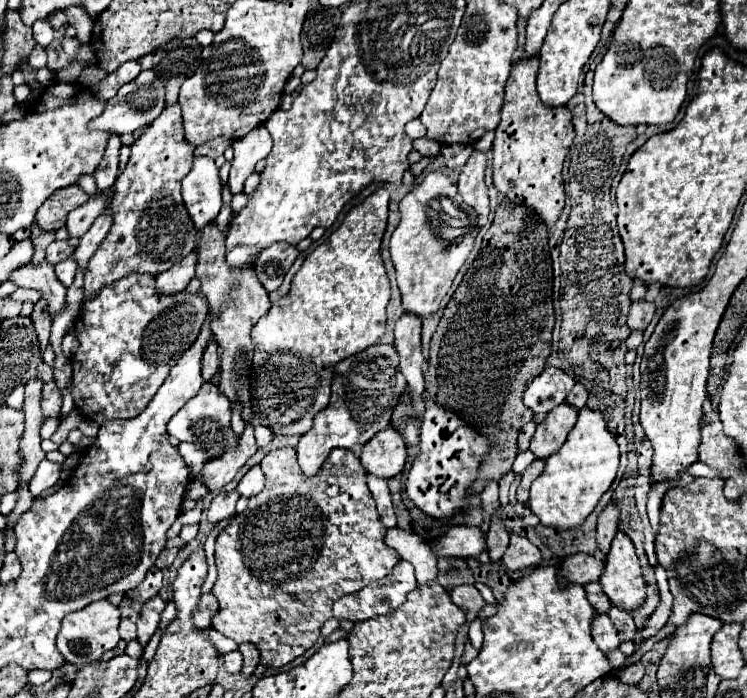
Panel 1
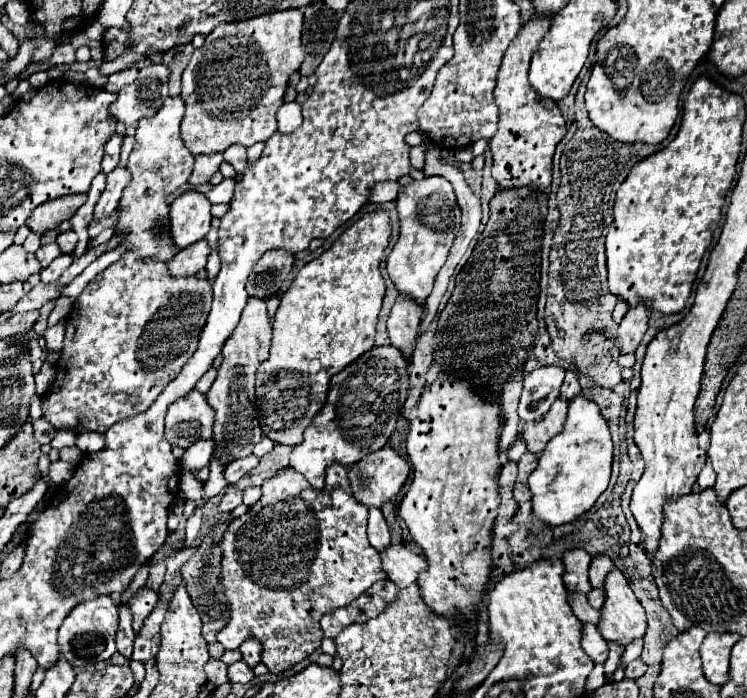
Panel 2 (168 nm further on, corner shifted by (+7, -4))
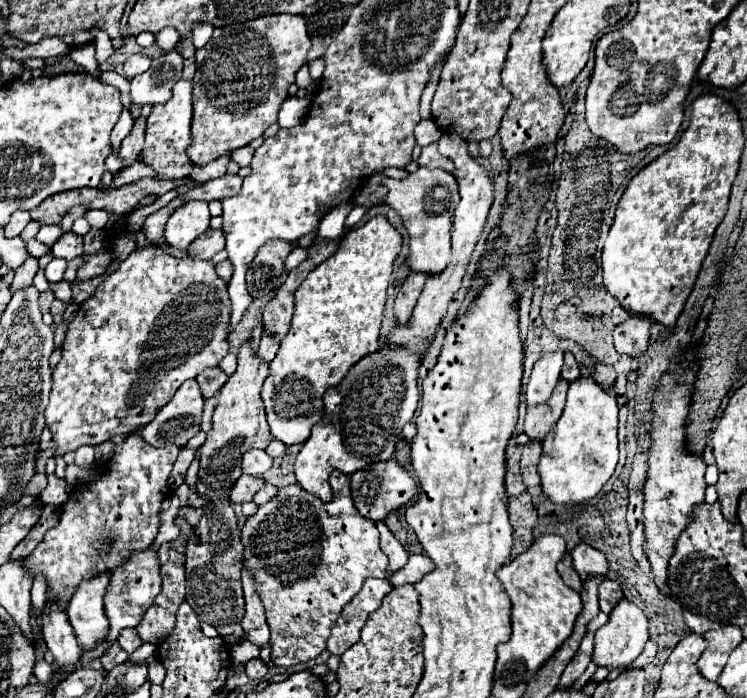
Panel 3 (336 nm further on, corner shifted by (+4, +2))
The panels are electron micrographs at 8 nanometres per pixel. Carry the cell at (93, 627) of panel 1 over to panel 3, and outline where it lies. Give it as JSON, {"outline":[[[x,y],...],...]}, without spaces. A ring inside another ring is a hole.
{"outline":[[[105,572],[103,576],[83,580],[75,596],[71,598],[71,604],[67,606],[71,626],[83,650],[95,648],[95,644],[103,640],[109,632],[107,628],[109,622],[103,608],[103,596],[105,596],[107,584],[109,584],[109,576]]]}

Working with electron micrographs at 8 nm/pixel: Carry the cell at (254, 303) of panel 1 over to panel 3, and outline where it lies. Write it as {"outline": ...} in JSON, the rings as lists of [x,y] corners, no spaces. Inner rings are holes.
{"outline":[[[249,342],[241,346],[237,354],[239,366],[233,376],[225,382],[225,386],[217,392],[219,406],[211,418],[211,430],[207,432],[207,440],[199,448],[199,480],[197,494],[205,500],[203,514],[199,524],[193,528],[193,534],[187,542],[185,550],[185,570],[187,570],[187,604],[195,610],[195,614],[211,624],[221,638],[235,638],[241,642],[245,632],[241,628],[241,620],[245,616],[245,602],[241,590],[241,568],[243,568],[243,542],[241,530],[237,526],[237,516],[233,512],[229,490],[235,480],[239,480],[241,472],[241,456],[249,448],[267,448],[273,440],[265,408],[261,400],[263,380],[269,376],[269,366],[259,360],[251,352]]]}

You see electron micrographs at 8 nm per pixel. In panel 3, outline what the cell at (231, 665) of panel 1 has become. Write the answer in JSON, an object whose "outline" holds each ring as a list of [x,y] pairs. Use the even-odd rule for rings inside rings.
{"outline":[[[253,658],[247,662],[247,676],[251,680],[261,680],[267,674],[267,664],[263,664],[261,658]]]}

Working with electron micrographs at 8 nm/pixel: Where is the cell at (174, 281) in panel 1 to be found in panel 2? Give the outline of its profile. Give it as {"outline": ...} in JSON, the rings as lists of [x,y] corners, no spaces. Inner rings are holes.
{"outline":[[[198,240],[194,246],[178,250],[176,258],[172,258],[172,262],[168,262],[168,272],[174,278],[194,276],[198,270],[202,270],[206,266],[208,254],[210,254],[208,242],[206,240]]]}

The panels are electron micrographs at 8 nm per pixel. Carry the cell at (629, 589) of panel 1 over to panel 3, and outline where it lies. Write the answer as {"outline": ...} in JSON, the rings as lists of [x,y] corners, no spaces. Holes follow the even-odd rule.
{"outline":[[[623,598],[613,612],[609,614],[609,622],[595,632],[595,650],[593,650],[593,662],[597,666],[605,666],[609,670],[627,668],[641,652],[645,642],[649,640],[649,624],[645,614],[627,598]]]}

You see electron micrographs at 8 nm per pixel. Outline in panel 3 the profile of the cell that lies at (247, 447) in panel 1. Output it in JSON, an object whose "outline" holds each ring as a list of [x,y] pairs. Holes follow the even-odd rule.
{"outline":[[[247,450],[243,454],[243,472],[245,474],[253,474],[253,476],[261,476],[263,472],[267,472],[273,464],[273,458],[265,452],[265,450]]]}

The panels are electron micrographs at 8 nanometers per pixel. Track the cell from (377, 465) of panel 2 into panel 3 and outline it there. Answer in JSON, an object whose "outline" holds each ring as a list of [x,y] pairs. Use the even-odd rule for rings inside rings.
{"outline":[[[389,460],[389,462],[377,462],[371,468],[355,472],[351,476],[351,494],[353,494],[353,502],[359,514],[363,514],[365,518],[373,522],[379,522],[379,520],[385,520],[385,516],[391,514],[393,510],[399,510],[401,506],[415,502],[417,484],[395,460]]]}

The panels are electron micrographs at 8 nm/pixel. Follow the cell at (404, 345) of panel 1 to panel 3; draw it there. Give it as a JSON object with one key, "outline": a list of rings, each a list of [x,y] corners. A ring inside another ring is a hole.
{"outline":[[[411,272],[405,280],[405,284],[401,286],[397,298],[395,298],[395,316],[399,324],[405,324],[411,318],[411,312],[417,304],[417,298],[425,286],[427,274],[425,272]]]}

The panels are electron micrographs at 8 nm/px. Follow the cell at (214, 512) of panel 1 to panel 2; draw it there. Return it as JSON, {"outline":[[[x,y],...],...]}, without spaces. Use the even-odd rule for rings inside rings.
{"outline":[[[230,486],[230,488],[224,492],[224,496],[222,496],[218,508],[220,508],[222,512],[232,512],[238,504],[242,504],[242,490]]]}

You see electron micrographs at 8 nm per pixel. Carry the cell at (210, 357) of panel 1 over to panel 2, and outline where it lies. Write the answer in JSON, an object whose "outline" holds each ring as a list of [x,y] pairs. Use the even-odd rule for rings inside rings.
{"outline":[[[212,366],[200,380],[198,380],[198,384],[196,384],[196,390],[198,392],[202,392],[202,394],[206,394],[208,392],[208,388],[212,386],[212,382],[214,382],[214,378],[216,378],[216,368]]]}

